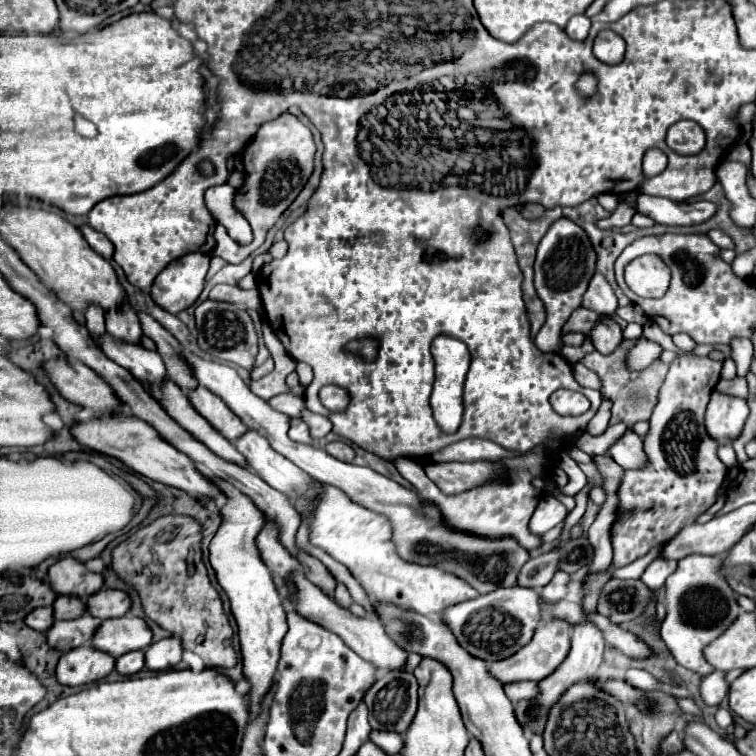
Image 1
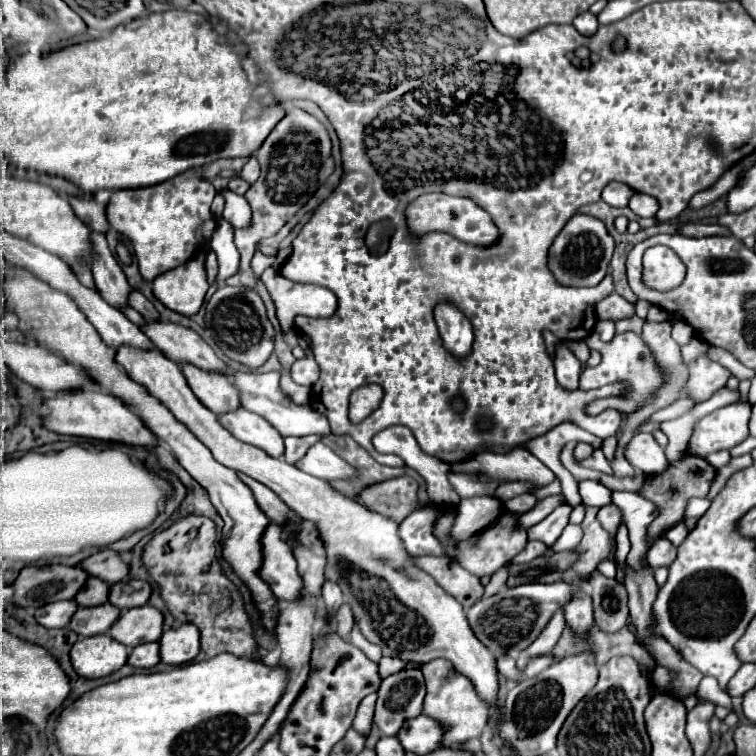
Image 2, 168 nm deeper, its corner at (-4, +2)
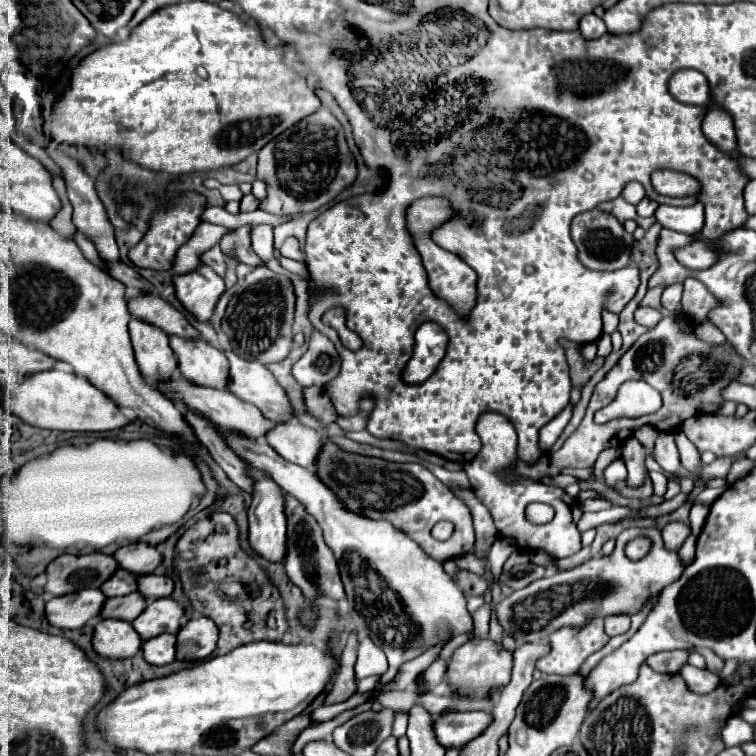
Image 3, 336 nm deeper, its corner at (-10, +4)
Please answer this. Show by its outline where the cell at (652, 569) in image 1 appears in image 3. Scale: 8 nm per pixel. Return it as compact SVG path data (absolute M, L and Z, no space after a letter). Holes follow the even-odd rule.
M668 523L662 529L662 539L664 539L664 547L670 551L678 551L684 543L684 539L688 537L690 529L684 523Z

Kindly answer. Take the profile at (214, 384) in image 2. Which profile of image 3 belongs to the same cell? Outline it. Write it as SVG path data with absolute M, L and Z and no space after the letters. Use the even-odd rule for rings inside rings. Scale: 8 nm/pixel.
M170 337L172 351L178 357L178 369L184 379L198 387L228 389L228 359L222 351L202 339Z

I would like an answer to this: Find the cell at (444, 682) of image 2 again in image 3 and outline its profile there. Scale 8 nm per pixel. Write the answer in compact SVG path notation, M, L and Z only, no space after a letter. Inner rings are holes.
M480 639L474 643L464 643L454 651L454 655L448 661L446 669L446 685L450 693L466 699L492 699L494 689L502 689L510 681L510 671L512 671L512 653L508 653L504 647L496 645L490 639Z

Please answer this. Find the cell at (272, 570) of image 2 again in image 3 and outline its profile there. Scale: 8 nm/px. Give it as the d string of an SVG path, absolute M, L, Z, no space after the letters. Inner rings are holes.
M248 467L248 471L256 479L252 505L248 509L248 543L250 543L252 551L256 551L262 559L282 565L286 561L286 553L288 553L288 547L286 547L286 515L284 515L282 491L264 473L260 473L252 467Z

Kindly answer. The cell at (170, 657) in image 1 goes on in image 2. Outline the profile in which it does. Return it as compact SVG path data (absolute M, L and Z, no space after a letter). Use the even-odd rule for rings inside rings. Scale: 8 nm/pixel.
M184 623L178 629L164 631L160 639L160 657L168 665L184 665L194 661L200 653L200 631L192 623Z

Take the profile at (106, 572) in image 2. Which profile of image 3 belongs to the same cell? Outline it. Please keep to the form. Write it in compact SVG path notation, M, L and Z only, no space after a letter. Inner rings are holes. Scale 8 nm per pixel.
M138 541L126 547L120 547L114 553L114 559L120 569L126 569L136 575L146 575L146 573L152 573L160 565L162 555L156 551L156 547L146 545L144 541Z

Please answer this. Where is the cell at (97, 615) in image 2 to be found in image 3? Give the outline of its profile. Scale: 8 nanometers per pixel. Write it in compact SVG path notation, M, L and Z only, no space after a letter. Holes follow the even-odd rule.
M140 593L112 597L104 601L104 607L98 613L98 619L120 619L120 621L134 621L146 607L146 599Z

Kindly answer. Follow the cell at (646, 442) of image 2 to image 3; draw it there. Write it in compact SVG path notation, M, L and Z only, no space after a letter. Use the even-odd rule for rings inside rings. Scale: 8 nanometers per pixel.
M660 431L658 433L652 457L656 459L656 463L664 471L670 471L670 473L680 473L682 471L678 449L676 449L676 443L674 443L674 437L672 437L670 431Z

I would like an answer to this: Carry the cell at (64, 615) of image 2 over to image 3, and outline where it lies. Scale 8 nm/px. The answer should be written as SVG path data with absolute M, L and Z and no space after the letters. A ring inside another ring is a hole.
M82 589L80 593L54 597L46 603L46 619L58 629L80 629L96 617L104 599L100 589Z

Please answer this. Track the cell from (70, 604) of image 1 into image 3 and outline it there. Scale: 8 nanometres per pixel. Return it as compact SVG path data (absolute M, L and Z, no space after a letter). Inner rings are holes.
M118 569L108 581L104 581L104 585L100 585L100 591L106 597L120 597L120 595L128 595L136 591L136 575L128 573L126 569Z

